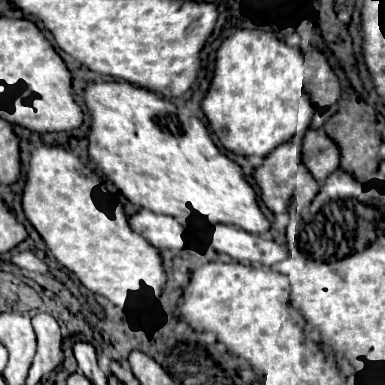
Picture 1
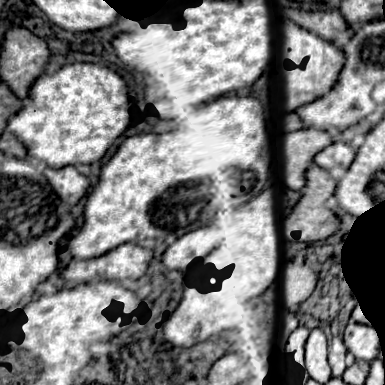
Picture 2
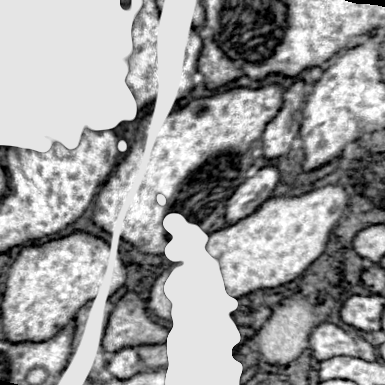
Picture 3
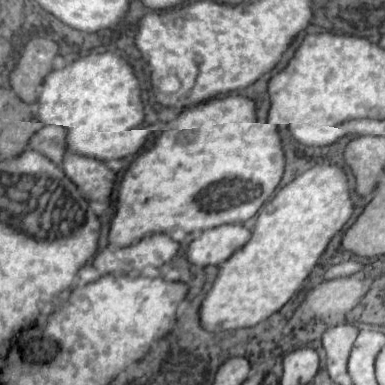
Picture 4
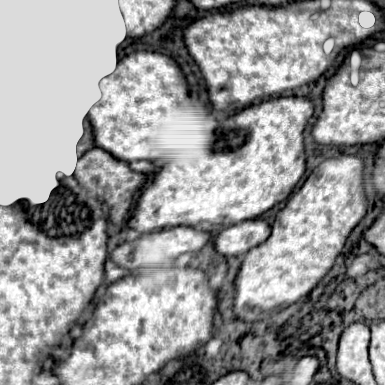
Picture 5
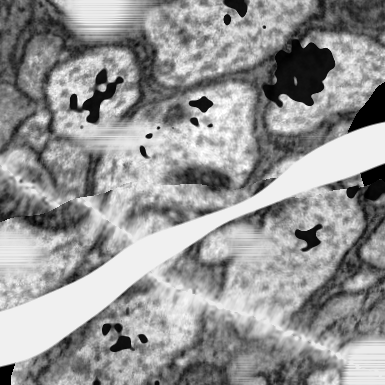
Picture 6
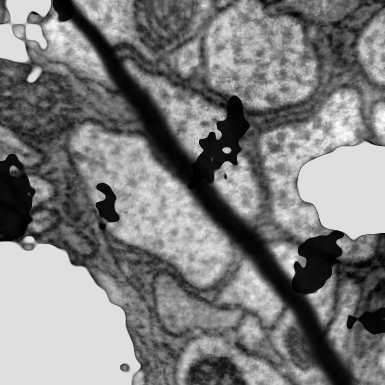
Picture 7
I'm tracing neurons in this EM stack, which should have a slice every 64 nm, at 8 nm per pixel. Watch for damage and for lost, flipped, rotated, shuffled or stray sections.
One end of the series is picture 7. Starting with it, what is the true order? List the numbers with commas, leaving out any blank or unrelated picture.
7, 2, 3, 4, 6, 1, 5

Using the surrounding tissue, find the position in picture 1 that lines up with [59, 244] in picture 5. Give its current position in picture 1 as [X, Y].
[320, 268]

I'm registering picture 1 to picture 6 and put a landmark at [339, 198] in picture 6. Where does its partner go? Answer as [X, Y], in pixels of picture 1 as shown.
[57, 174]

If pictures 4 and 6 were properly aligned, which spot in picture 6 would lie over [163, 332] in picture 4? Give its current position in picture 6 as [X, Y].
[174, 343]

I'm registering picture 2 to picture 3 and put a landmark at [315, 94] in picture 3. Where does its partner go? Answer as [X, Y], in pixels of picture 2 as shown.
[83, 292]

